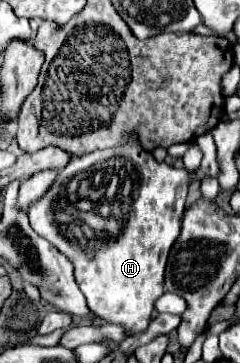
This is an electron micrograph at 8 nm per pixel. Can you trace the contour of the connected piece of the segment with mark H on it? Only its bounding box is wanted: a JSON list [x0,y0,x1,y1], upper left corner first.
[30,133,220,337]

